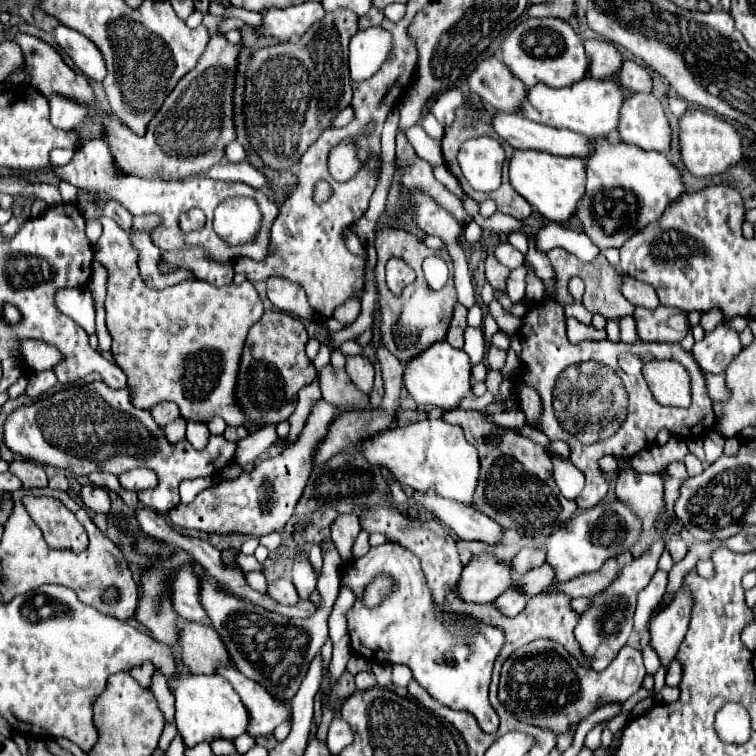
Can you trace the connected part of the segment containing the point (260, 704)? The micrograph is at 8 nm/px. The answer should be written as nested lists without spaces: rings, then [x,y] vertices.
[[[235,667],[219,669],[219,675],[225,677],[243,703],[247,703],[247,709],[251,713],[251,729],[249,733],[253,737],[259,735],[271,735],[275,727],[279,727],[285,721],[291,721],[291,701],[273,697],[263,685],[257,681],[247,679],[243,673],[239,673]]]

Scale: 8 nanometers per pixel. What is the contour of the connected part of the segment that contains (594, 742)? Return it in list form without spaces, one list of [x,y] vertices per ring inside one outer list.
[[[609,719],[597,723],[597,725],[587,733],[587,737],[585,737],[585,747],[589,747],[589,749],[593,751],[593,749],[597,749],[597,747],[601,745],[601,731],[607,727],[607,723],[609,723]]]

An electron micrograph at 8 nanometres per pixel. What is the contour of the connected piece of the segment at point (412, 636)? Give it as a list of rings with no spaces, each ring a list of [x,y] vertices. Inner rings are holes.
[[[383,543],[379,547],[371,547],[371,551],[365,557],[355,559],[353,565],[355,565],[355,571],[341,571],[341,587],[355,589],[355,603],[345,615],[353,653],[357,653],[373,663],[385,661],[385,663],[409,665],[415,681],[421,687],[425,687],[439,703],[443,703],[451,709],[457,709],[457,711],[473,713],[479,721],[479,727],[485,733],[497,733],[499,715],[491,707],[487,693],[489,693],[493,663],[499,655],[499,649],[503,647],[503,633],[499,633],[499,629],[491,629],[491,625],[481,627],[477,621],[471,621],[467,617],[439,617],[433,611],[431,591],[427,589],[419,559],[397,543]],[[383,575],[387,575],[395,583],[391,587],[391,593],[377,607],[365,607],[363,591],[375,577],[383,577]]]

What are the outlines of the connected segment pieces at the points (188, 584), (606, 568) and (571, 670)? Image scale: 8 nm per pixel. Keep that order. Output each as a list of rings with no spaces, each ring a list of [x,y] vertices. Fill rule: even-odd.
[[[177,569],[173,573],[173,605],[183,621],[211,625],[207,611],[201,605],[201,583],[193,569]]]
[[[621,553],[617,557],[607,559],[597,573],[583,573],[565,583],[555,581],[547,591],[561,591],[569,597],[593,597],[595,593],[607,589],[607,585],[615,579],[615,573],[619,573],[619,567],[623,567],[631,559],[633,559],[631,553]]]
[[[537,639],[515,649],[501,669],[499,701],[521,723],[549,729],[555,735],[577,727],[587,715],[609,703],[623,703],[641,689],[645,677],[641,651],[625,645],[615,661],[601,673],[585,669],[565,651],[563,645],[551,639]]]

